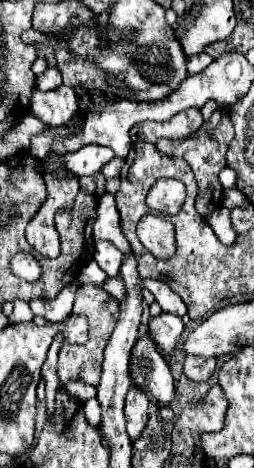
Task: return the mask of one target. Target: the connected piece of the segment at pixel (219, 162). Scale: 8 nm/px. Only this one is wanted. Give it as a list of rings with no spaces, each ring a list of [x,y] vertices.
[[[216,110],[212,114],[212,118],[208,122],[204,122],[204,126],[200,128],[200,132],[196,132],[194,136],[182,138],[182,140],[160,138],[156,142],[158,152],[162,152],[166,156],[182,156],[190,164],[190,168],[192,168],[192,172],[196,176],[196,182],[198,182],[196,210],[200,214],[204,214],[204,216],[222,206],[222,202],[220,202],[222,200],[222,186],[218,182],[218,172],[226,166],[226,150],[228,150],[228,144],[230,144],[232,138],[234,138],[232,122],[228,120],[226,114],[222,114],[222,110]]]

